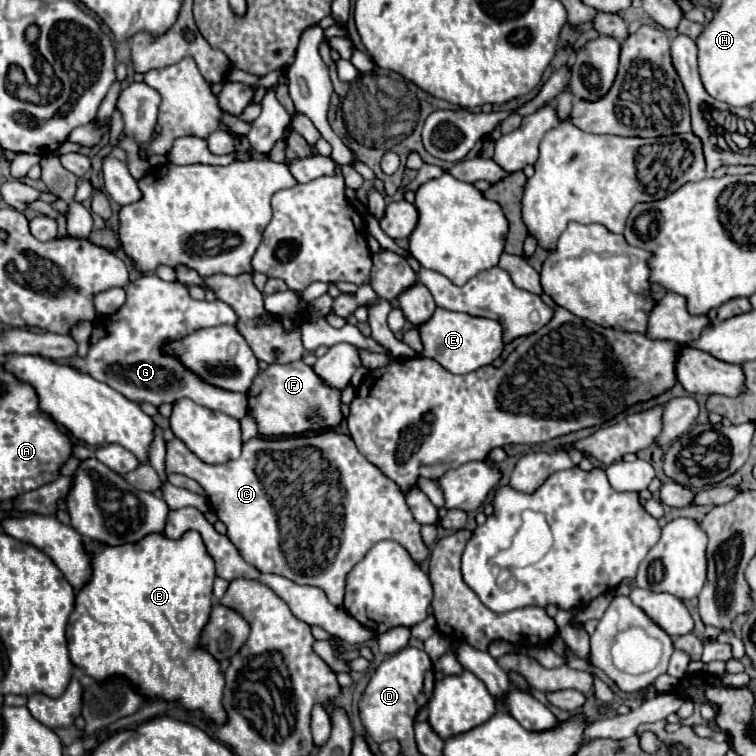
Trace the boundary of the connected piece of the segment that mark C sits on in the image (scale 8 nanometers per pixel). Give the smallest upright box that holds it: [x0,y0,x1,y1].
[167,431,429,607]

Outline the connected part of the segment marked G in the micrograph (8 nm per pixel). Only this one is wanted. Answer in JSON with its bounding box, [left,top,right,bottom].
[67,273,247,419]

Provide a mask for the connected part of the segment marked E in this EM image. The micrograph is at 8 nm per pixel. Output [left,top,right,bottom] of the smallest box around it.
[419,309,505,375]

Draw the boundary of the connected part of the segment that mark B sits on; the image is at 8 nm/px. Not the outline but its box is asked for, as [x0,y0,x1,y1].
[67,531,223,721]

